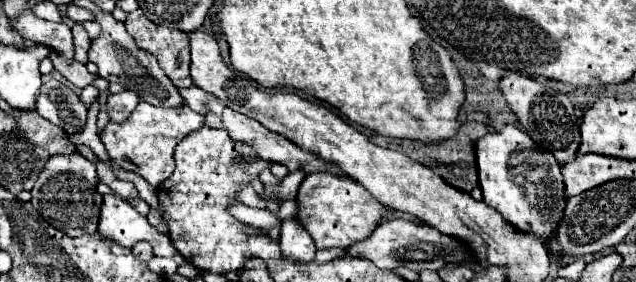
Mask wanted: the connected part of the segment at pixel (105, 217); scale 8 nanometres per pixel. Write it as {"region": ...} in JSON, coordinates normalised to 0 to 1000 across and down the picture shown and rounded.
{"region":[[[165,691],[156,770],[156,826],[190,876],[209,876],[215,855],[234,855],[244,904],[269,911],[278,940],[291,933],[285,897],[272,883],[266,840],[250,826],[228,762],[187,691]]]}

